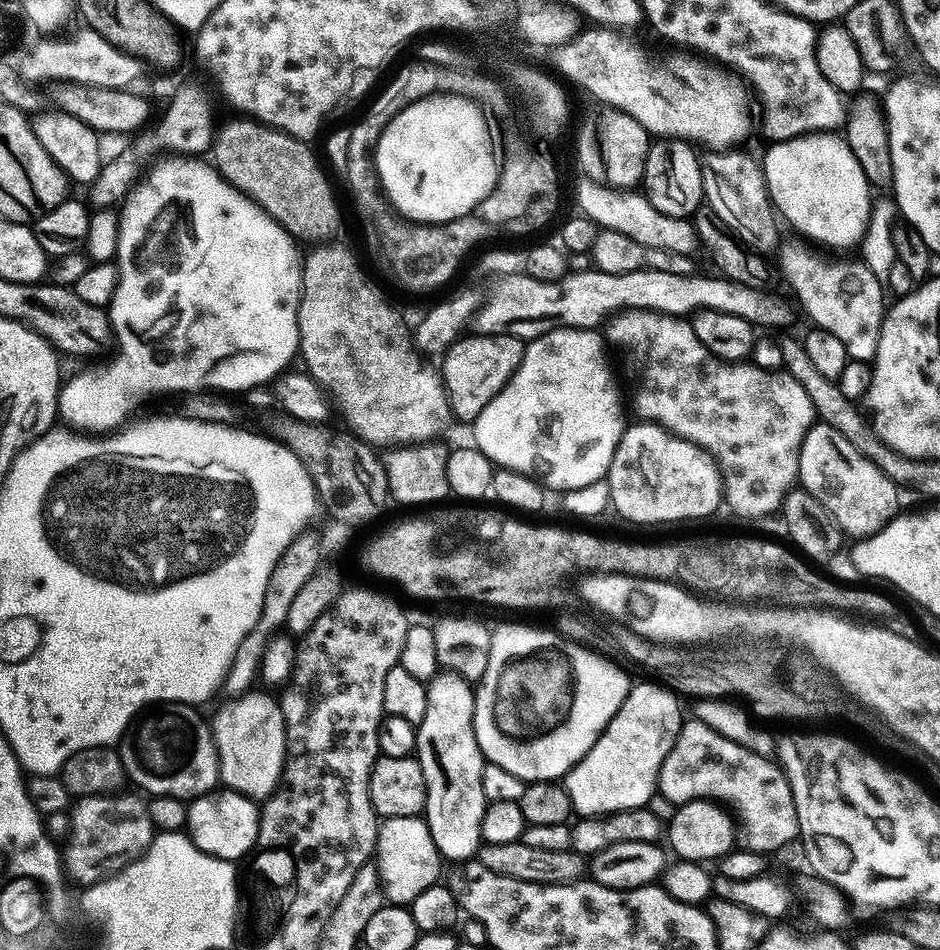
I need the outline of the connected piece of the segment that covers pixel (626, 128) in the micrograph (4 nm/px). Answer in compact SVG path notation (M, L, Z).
M605 107L604 112L592 116L574 136L574 152L583 156L584 168L600 180L621 184L623 189L632 190L643 181L644 163L650 143L650 133L630 114L617 108Z

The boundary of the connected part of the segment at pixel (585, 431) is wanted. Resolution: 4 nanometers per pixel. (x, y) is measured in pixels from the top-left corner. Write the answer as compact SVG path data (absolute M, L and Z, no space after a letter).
M555 328L553 332L547 332L534 340L527 341L522 362L516 373L510 378L510 382L506 382L504 389L490 402L486 402L486 410L482 410L482 414L478 414L478 418L471 421L471 443L482 454L486 454L486 458L490 458L496 468L509 468L511 472L521 472L524 476L531 476L545 489L553 488L556 494L574 491L575 488L590 486L592 483L605 479L610 462L614 458L614 450L626 427L626 420L620 417L620 392L616 389L616 380L612 377L611 370L608 369L604 348L606 349L605 337L599 331L591 328Z

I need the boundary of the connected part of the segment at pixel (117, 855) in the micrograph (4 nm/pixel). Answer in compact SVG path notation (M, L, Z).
M105 794L105 795L93 795L93 796L80 796L79 799L71 805L70 815L72 821L70 822L70 832L68 834L68 839L63 841L62 844L62 872L65 877L68 876L73 880L74 883L80 884L79 886L87 886L90 884L97 884L99 880L103 880L124 868L130 862L134 862L141 854L147 850L148 847L152 845L152 838L154 835L154 829L152 823L150 822L150 814L148 813L147 803L139 795L136 796L120 796L121 794Z

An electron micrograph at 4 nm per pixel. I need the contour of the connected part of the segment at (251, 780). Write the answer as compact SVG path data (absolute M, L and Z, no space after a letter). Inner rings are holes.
M244 692L217 710L210 727L220 759L219 783L257 802L267 800L284 775L284 719L279 699L264 692Z

